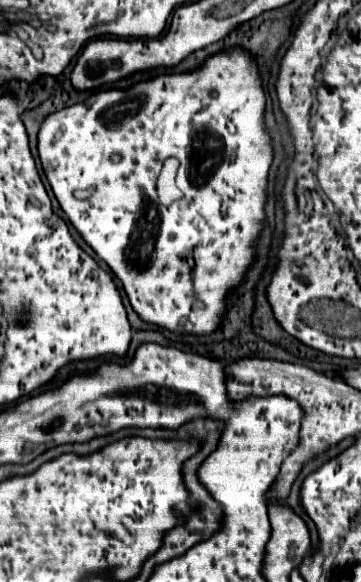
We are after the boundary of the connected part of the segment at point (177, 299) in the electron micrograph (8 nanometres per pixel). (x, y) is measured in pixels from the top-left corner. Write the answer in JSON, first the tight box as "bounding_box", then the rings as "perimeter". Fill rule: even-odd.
{"bounding_box":[29,49,273,335],"perimeter":[[[232,49],[232,51],[218,53],[218,55],[210,57],[198,71],[180,73],[180,75],[161,75],[165,71],[170,73],[170,69],[174,68],[159,68],[159,70],[152,69],[135,73],[126,79],[121,79],[119,83],[111,84],[111,88],[126,89],[136,83],[128,91],[112,89],[110,93],[90,94],[88,101],[84,101],[80,105],[74,105],[74,107],[66,107],[66,109],[50,115],[42,123],[40,133],[38,133],[38,152],[37,140],[34,141],[34,145],[31,146],[31,143],[29,145],[36,161],[40,179],[51,198],[53,211],[65,220],[76,243],[90,256],[95,257],[98,255],[102,261],[106,261],[106,265],[112,269],[112,273],[122,281],[126,293],[123,287],[120,287],[120,285],[117,286],[132,328],[134,330],[155,330],[154,325],[160,325],[160,327],[166,327],[166,329],[170,329],[174,333],[206,335],[206,333],[212,333],[212,331],[218,329],[218,325],[222,321],[222,315],[224,315],[224,297],[226,297],[226,293],[230,293],[236,285],[242,283],[244,273],[248,271],[248,267],[252,263],[252,257],[254,257],[254,247],[252,245],[258,239],[258,233],[260,233],[262,221],[264,221],[264,199],[266,199],[264,197],[264,189],[266,189],[266,181],[268,181],[268,169],[270,169],[270,163],[273,161],[273,148],[270,137],[265,131],[264,91],[262,91],[262,83],[260,83],[260,77],[258,77],[256,61],[252,59],[252,55],[248,55],[242,49]],[[114,155],[118,155],[118,161],[112,161]],[[168,157],[176,157],[180,161],[180,169],[185,170],[180,177],[180,189],[182,189],[184,197],[178,199],[178,201],[174,201],[172,205],[162,205],[158,201],[158,193],[156,193],[156,177],[158,177],[158,173],[160,173],[160,169],[162,169],[162,165],[164,165],[164,161]],[[76,191],[86,191],[86,199],[78,199],[74,195]]]}

